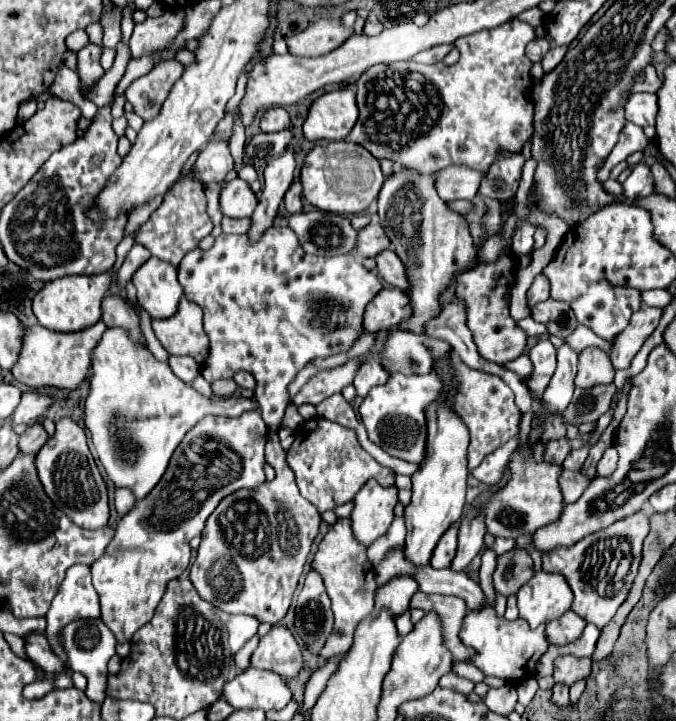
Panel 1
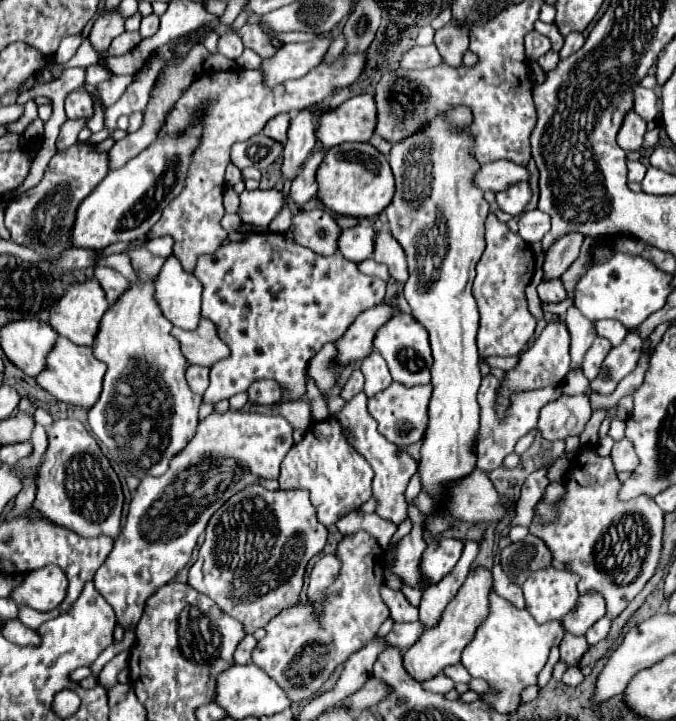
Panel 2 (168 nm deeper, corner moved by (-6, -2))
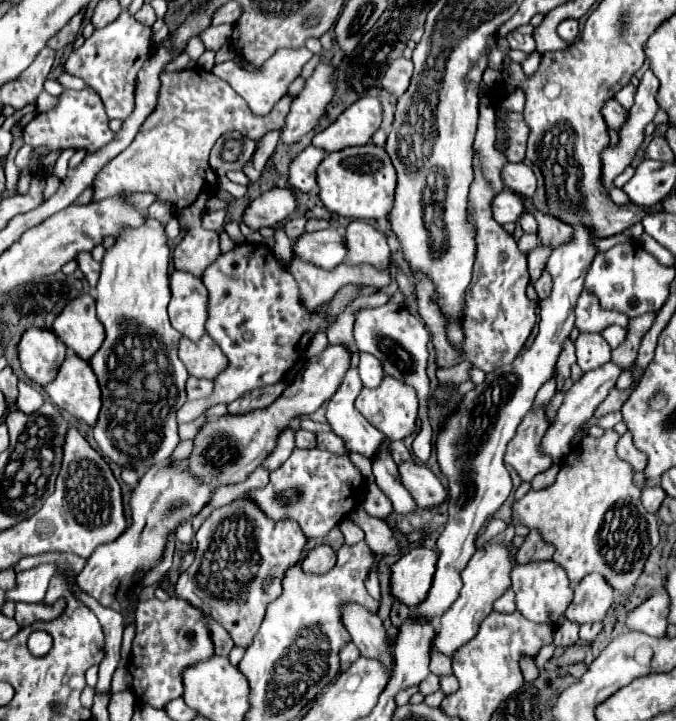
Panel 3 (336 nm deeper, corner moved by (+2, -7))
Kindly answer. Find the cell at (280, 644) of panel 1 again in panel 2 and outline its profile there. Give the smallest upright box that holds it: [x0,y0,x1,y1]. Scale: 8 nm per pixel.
[252,530,388,704]

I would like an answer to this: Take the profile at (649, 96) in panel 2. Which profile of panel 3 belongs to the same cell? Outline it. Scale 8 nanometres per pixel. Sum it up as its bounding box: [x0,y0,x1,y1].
[616,83,636,109]

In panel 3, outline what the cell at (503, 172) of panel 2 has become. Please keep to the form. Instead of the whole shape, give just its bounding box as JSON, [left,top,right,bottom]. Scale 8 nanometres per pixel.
[502,163,536,195]

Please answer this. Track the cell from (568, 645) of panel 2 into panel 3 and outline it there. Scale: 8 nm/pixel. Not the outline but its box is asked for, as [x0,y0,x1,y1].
[554,617,580,647]

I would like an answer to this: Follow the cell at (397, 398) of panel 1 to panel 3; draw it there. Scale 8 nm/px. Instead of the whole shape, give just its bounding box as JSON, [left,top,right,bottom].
[356,375,418,441]

